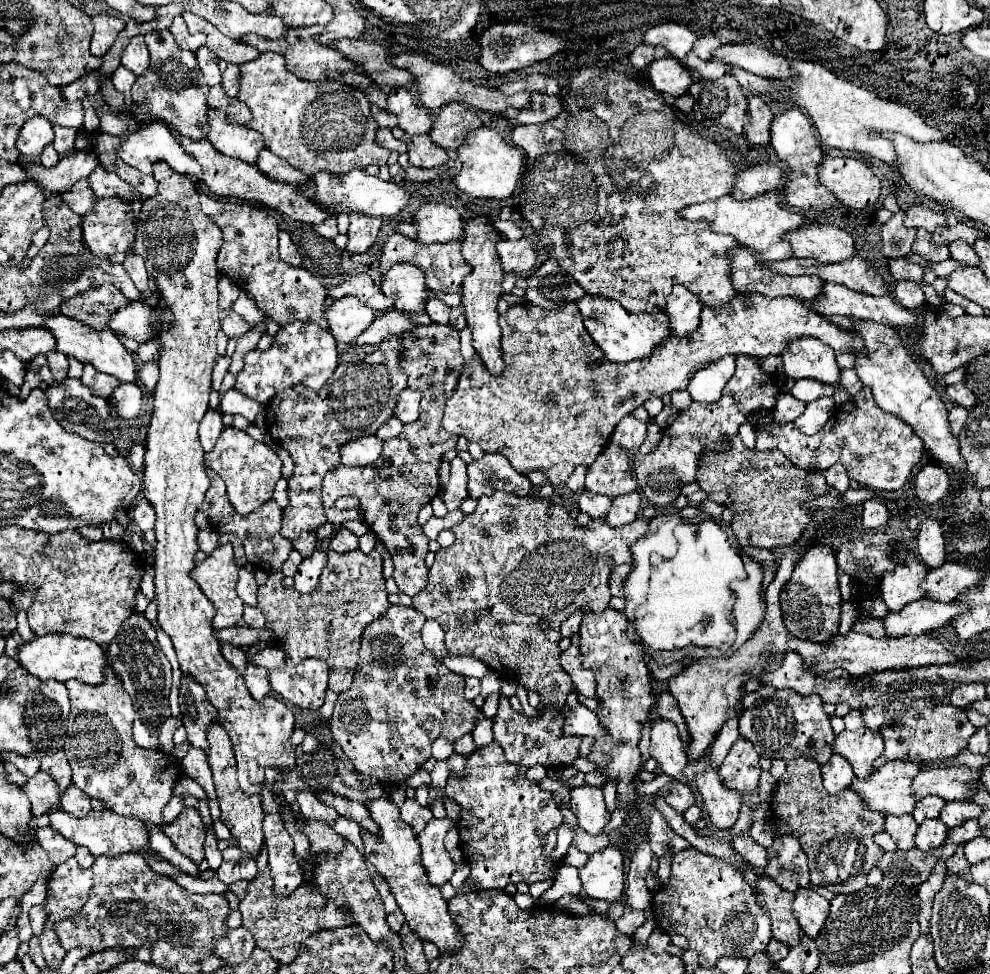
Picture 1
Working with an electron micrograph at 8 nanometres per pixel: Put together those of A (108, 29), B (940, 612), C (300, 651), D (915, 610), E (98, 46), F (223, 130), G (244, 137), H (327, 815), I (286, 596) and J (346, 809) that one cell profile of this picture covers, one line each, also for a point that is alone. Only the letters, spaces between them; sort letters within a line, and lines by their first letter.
A E
B D
C I
F G
H
J

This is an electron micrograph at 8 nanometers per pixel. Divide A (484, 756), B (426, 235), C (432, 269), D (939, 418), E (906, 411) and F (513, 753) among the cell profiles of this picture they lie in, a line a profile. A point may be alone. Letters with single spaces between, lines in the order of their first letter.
A
B
C
D E
F

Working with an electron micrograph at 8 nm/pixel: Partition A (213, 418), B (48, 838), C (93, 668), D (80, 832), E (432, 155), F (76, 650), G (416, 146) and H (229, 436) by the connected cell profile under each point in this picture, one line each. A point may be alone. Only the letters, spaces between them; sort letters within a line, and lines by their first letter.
A
B
C F
D
E G
H

